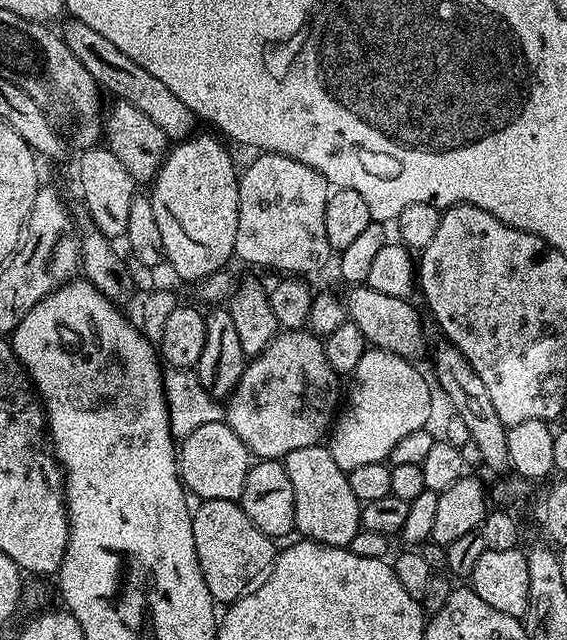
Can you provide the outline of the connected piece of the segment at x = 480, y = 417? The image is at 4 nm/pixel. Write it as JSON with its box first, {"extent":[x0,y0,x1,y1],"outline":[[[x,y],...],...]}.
{"extent":[431,341,510,473],"outline":[[[440,341],[440,344],[432,351],[432,372],[431,378],[436,379],[438,385],[446,391],[450,397],[450,404],[456,410],[458,423],[468,431],[468,438],[478,445],[483,454],[482,461],[487,470],[504,473],[509,470],[510,449],[506,449],[506,437],[508,428],[505,427],[502,417],[494,410],[494,401],[490,401],[490,393],[486,389],[482,377],[474,373],[474,365],[462,357],[462,353],[456,346],[447,341]]]}

